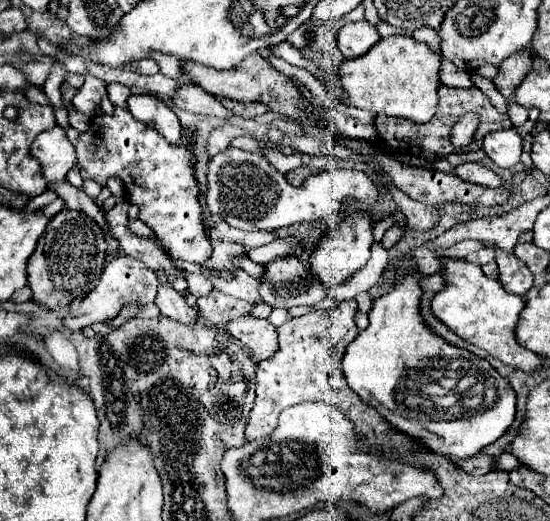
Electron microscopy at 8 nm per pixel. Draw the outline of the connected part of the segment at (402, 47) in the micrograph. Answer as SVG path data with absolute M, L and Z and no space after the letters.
M393 35L379 39L365 55L351 61L341 61L341 65L331 71L329 81L341 83L341 105L365 109L373 115L385 113L417 123L427 123L435 115L437 87L441 85L439 67L441 57L425 43L419 43L409 35Z

